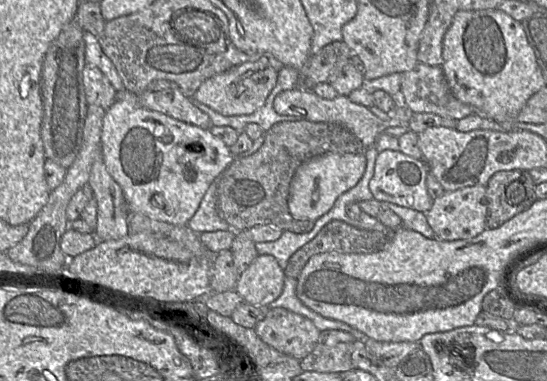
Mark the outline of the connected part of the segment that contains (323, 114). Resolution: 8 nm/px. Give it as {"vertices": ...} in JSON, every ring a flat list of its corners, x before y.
{"vertices":[[296,87,284,91,276,96,273,102,275,111,280,115,297,117,297,120,310,122,321,122,340,125,351,131,363,144,365,148,374,145,379,135,384,133,389,126,408,126,412,111,405,106,396,106,389,114,389,121,382,121,376,117,368,107,353,103,347,96,338,95,334,99,324,99,311,90]]}

